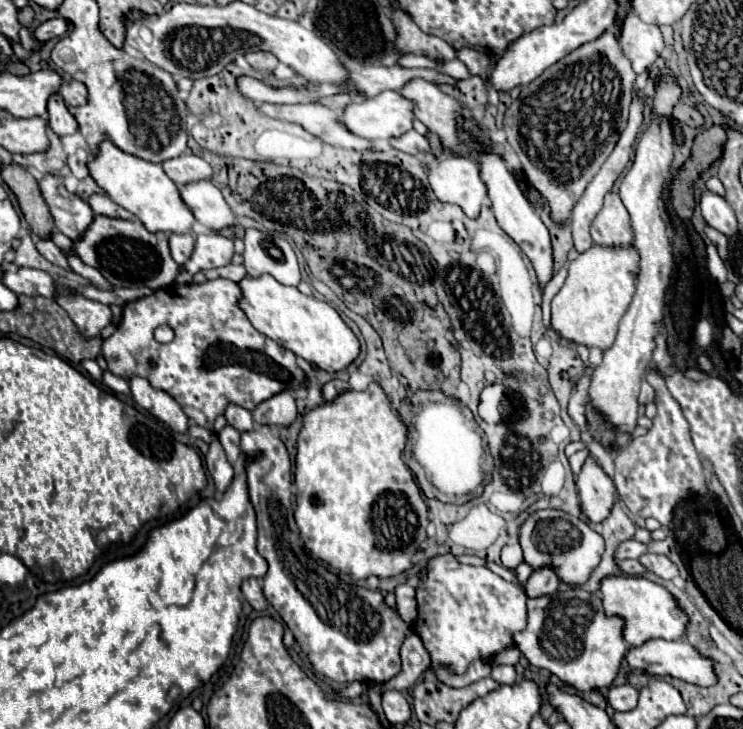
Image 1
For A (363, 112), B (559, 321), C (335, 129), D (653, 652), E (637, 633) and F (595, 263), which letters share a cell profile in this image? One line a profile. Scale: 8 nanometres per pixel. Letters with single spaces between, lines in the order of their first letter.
A
B F
C
D
E

